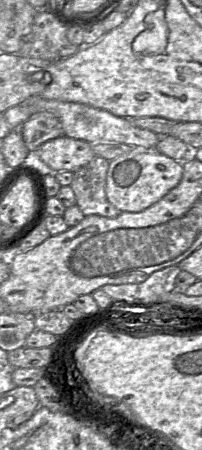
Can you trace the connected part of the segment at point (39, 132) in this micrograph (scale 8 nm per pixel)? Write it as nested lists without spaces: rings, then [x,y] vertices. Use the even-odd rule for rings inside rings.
[[[49,112],[32,115],[19,129],[29,151],[36,151],[43,143],[64,135],[60,120]]]

